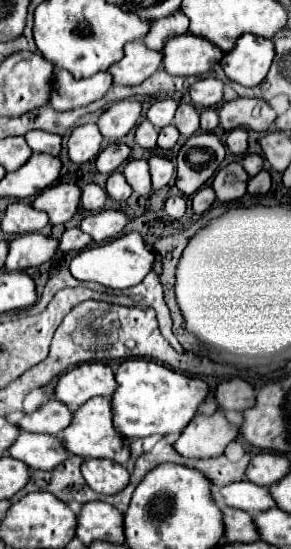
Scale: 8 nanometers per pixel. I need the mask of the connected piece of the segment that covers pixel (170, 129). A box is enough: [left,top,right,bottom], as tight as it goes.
[157,125,179,149]

